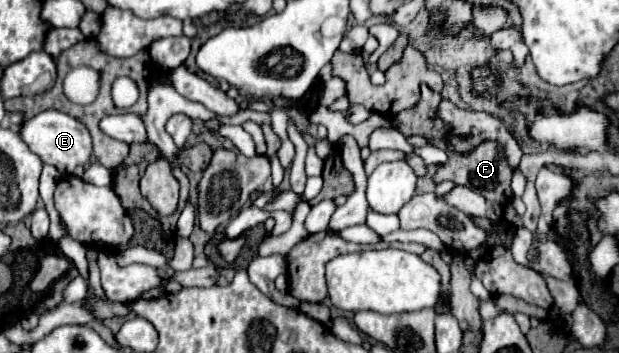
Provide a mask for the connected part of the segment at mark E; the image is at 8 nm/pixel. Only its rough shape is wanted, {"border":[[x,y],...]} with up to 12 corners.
{"border":[[42,111],[24,143],[62,175],[90,161],[92,139],[74,117]]}

